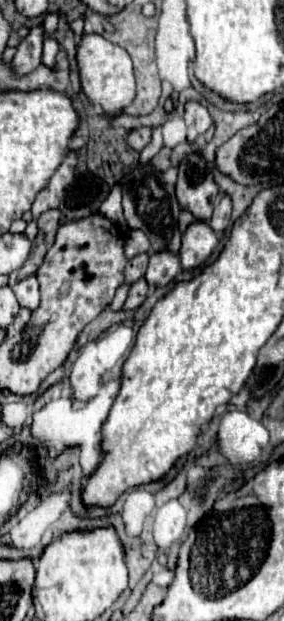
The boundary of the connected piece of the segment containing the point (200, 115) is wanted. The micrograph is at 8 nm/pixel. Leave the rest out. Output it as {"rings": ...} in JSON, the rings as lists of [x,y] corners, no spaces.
{"rings":[[[188,102],[186,110],[184,110],[184,122],[186,122],[186,130],[188,130],[188,142],[194,144],[198,140],[200,134],[204,134],[210,126],[212,126],[212,118],[206,110],[204,104],[200,102]]]}

